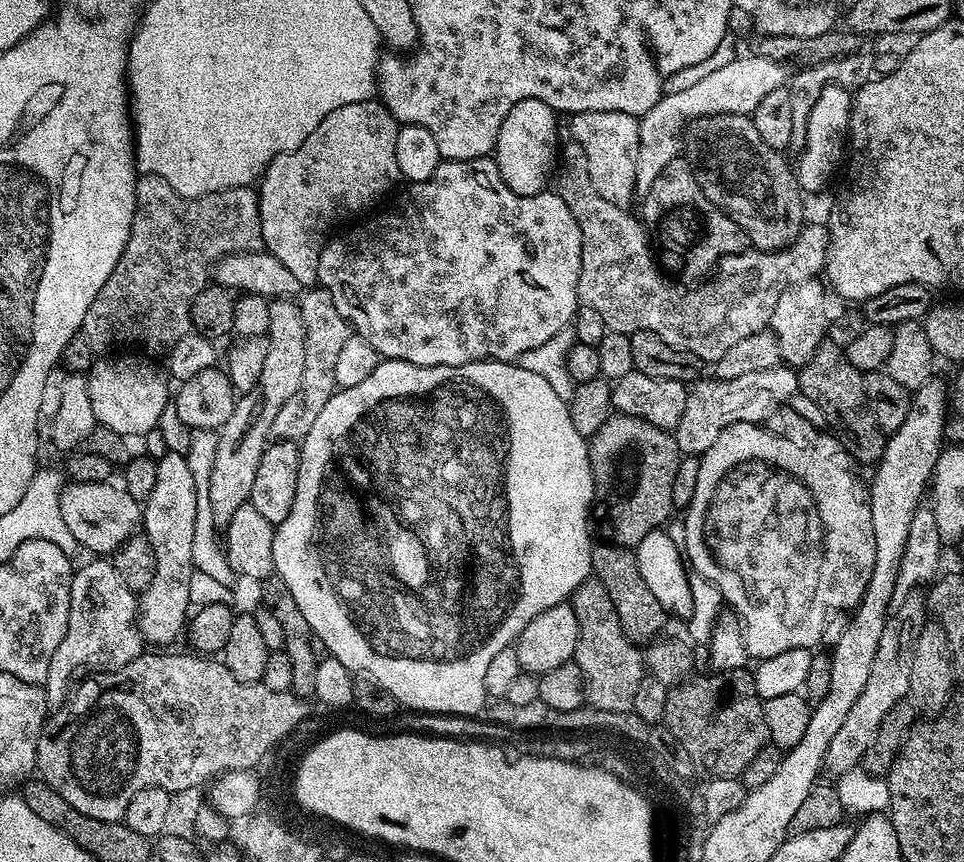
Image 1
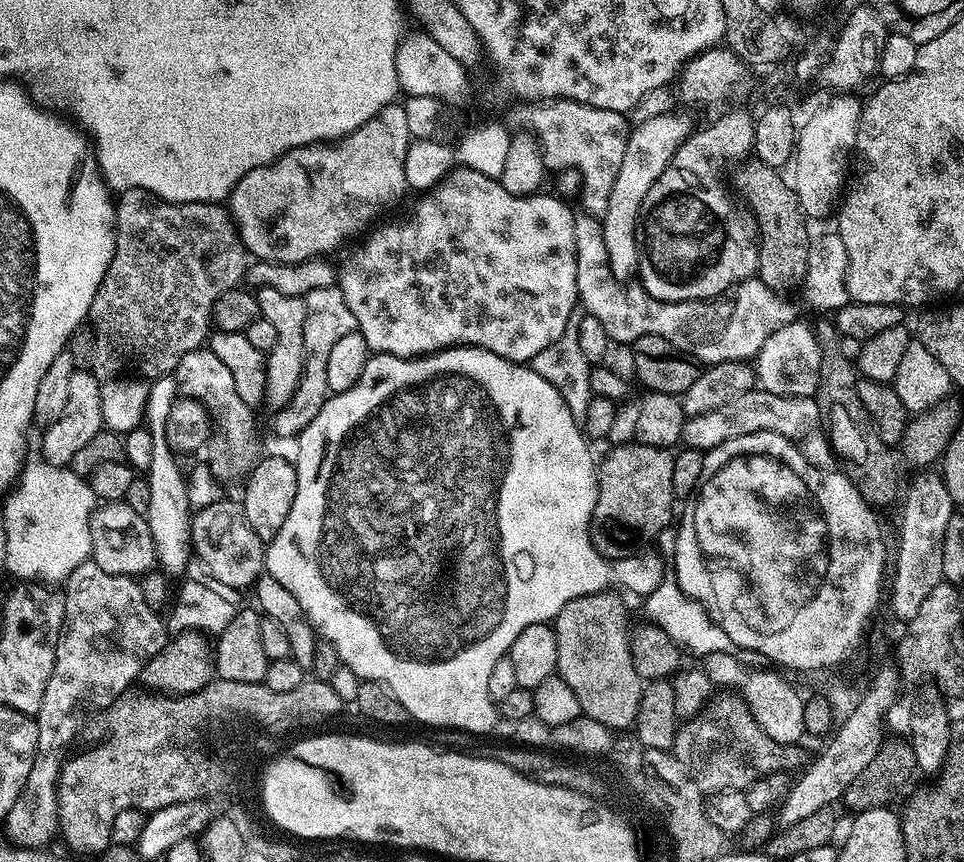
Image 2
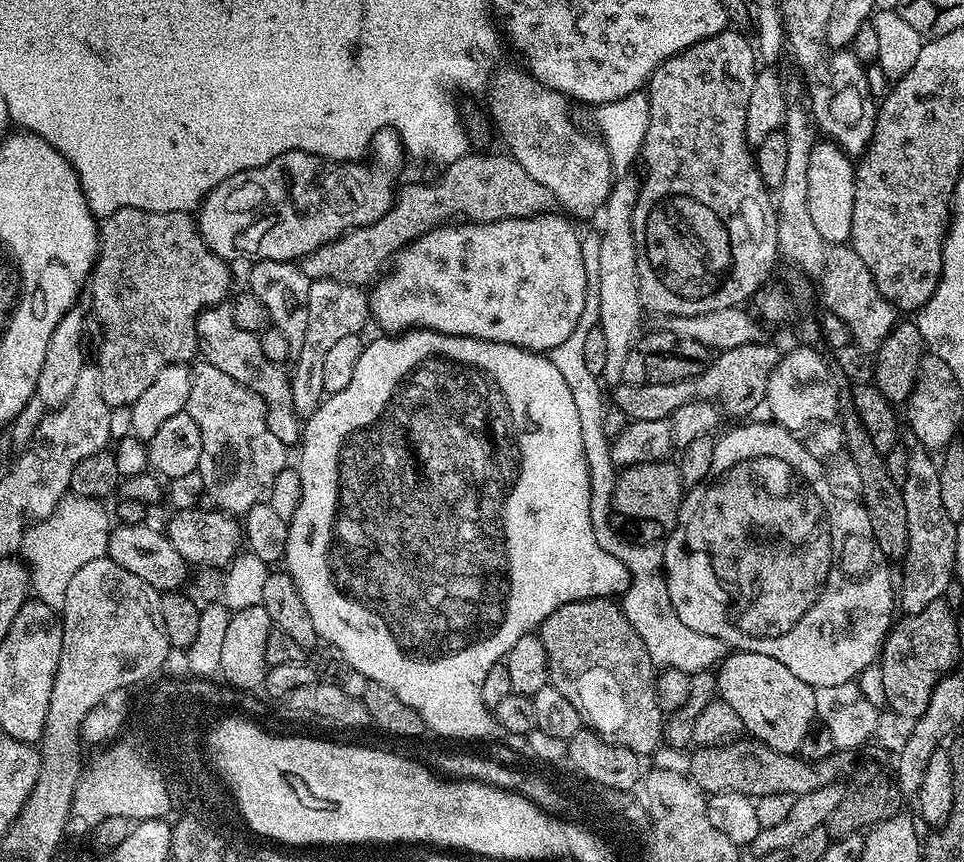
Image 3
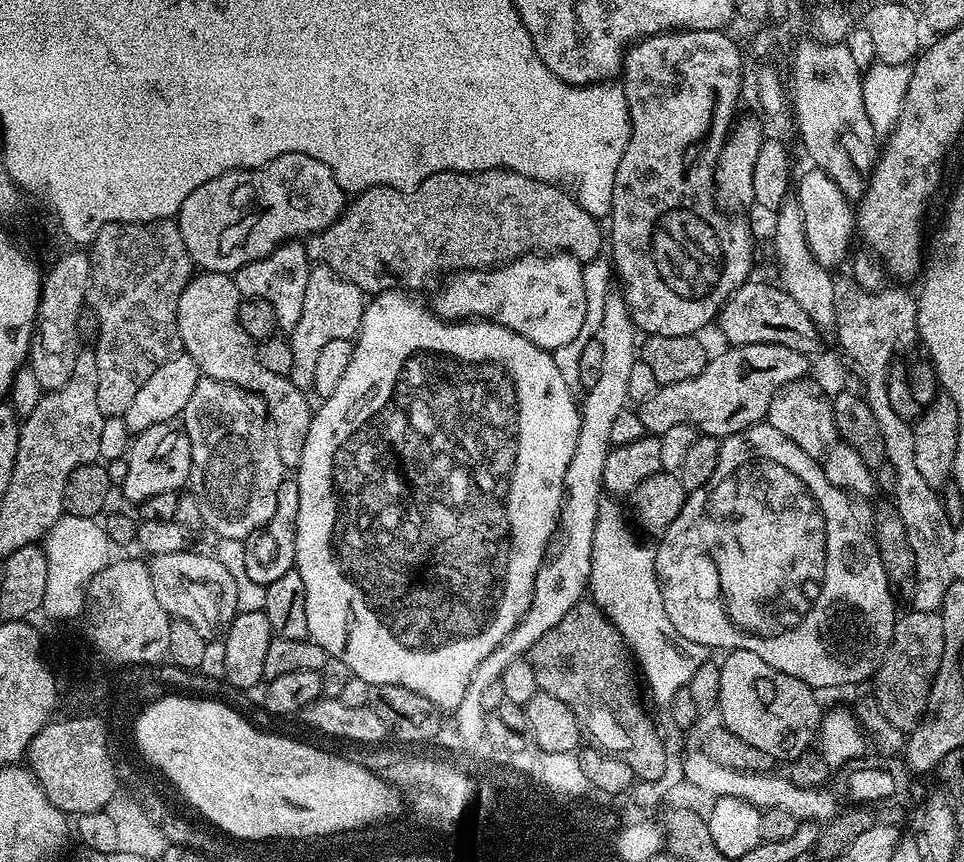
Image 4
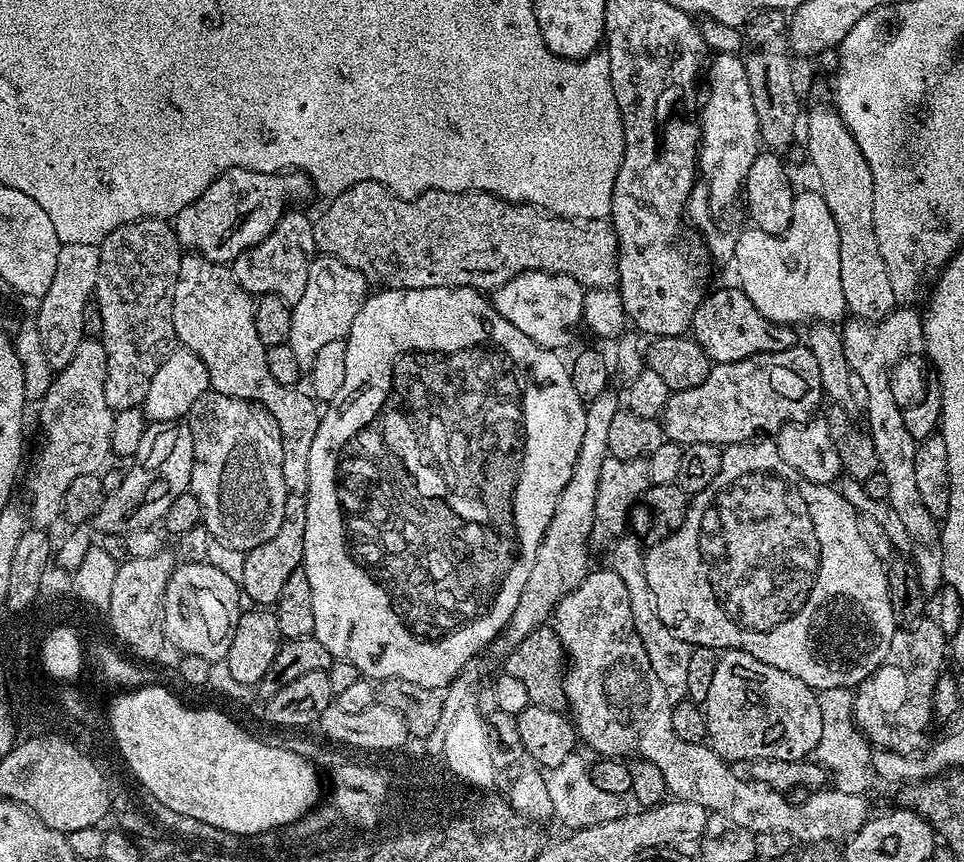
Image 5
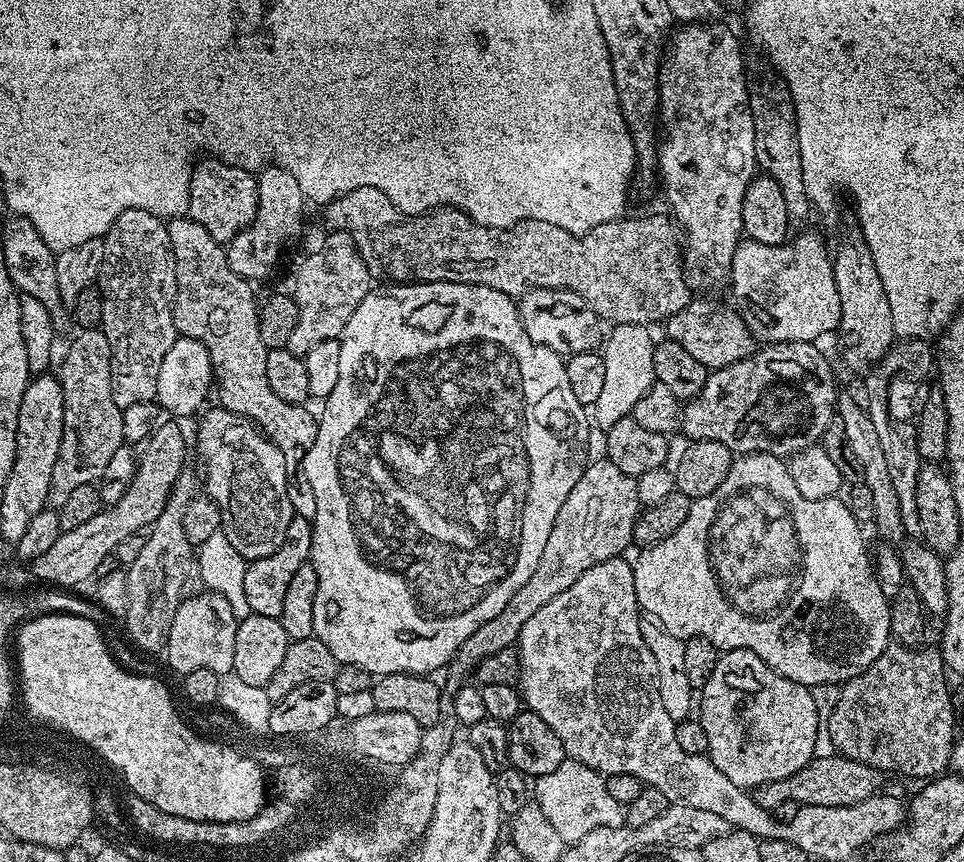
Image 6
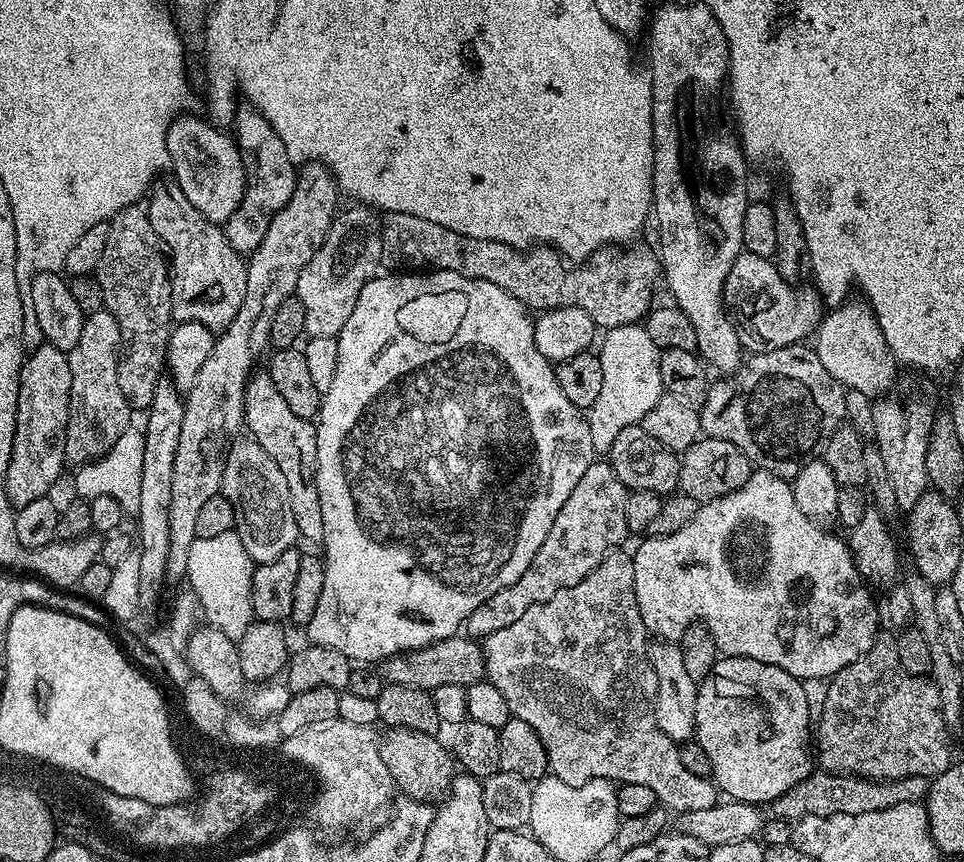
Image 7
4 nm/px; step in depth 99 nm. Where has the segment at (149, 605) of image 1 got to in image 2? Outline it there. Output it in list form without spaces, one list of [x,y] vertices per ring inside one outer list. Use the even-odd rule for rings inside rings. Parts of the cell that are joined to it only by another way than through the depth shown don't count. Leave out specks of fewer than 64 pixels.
[[[157,418],[150,424],[150,431],[154,438],[154,455],[146,473],[150,486],[150,510],[146,517],[150,534],[153,535],[153,544],[156,547],[156,556],[161,569],[169,577],[183,577],[193,555],[191,542],[191,520],[194,509],[188,500],[189,481],[186,479],[185,469],[180,469],[177,453],[166,442],[164,421]]]

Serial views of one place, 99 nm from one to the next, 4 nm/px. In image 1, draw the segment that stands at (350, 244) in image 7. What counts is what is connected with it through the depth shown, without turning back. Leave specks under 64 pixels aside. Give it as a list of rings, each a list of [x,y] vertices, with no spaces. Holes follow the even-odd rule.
[[[312,286],[299,297],[298,303],[302,310],[302,322],[306,326],[306,370],[302,374],[302,386],[298,386],[298,394],[274,414],[274,426],[271,439],[303,441],[306,434],[310,434],[310,426],[322,414],[322,406],[330,402],[330,398],[337,392],[334,370],[338,363],[338,353],[350,334],[350,326],[342,314],[334,306],[334,298],[325,288]]]

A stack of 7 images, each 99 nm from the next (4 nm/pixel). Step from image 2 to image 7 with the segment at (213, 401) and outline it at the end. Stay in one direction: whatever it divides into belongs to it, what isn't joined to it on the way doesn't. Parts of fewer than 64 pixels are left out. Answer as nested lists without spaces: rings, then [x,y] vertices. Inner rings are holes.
[[[245,438],[244,441],[235,441],[225,457],[225,468],[223,470],[223,486],[221,495],[227,498],[235,512],[235,531],[242,538],[242,544],[250,556],[252,562],[257,564],[269,564],[286,550],[295,547],[299,539],[297,523],[294,520],[294,512],[291,509],[290,490],[282,470],[274,462],[266,450],[262,450],[256,441]]]

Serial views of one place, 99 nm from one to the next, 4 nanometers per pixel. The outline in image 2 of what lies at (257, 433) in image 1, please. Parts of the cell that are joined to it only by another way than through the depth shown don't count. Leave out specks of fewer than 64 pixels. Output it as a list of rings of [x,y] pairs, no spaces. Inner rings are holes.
[[[256,288],[254,295],[260,315],[263,319],[269,320],[274,325],[274,330],[278,330],[278,342],[274,342],[274,350],[266,353],[268,365],[266,366],[266,378],[268,382],[268,394],[266,397],[267,407],[275,410],[286,406],[298,390],[298,382],[302,378],[304,369],[304,351],[306,350],[306,338],[304,337],[304,327],[306,326],[306,306],[299,296],[282,294],[282,290],[273,288]]]

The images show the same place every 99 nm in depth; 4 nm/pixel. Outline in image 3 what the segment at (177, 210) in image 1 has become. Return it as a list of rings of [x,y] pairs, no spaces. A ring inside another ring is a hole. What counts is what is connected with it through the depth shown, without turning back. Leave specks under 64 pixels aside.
[[[137,208],[114,210],[114,214],[105,216],[99,221],[98,235],[100,238],[100,250],[96,253],[96,264],[92,268],[90,288],[92,284],[91,311],[102,326],[102,346],[98,353],[102,402],[106,402],[111,409],[128,408],[135,404],[136,399],[142,394],[142,390],[146,390],[146,386],[150,386],[150,382],[154,382],[158,370],[166,370],[166,366],[171,364],[188,364],[197,355],[196,317],[204,309],[212,308],[215,304],[223,304],[229,299],[228,291],[232,288],[232,272],[228,269],[231,268],[229,261],[223,260],[221,256],[215,256],[206,247],[204,239],[200,236],[200,230],[196,226],[195,219],[186,212],[151,212],[150,210],[138,210]]]

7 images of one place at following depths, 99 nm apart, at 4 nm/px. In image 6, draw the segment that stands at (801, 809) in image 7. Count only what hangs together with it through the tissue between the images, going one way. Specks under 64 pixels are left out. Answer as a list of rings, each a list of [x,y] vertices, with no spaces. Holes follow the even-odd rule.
[[[833,754],[826,757],[815,757],[798,774],[790,774],[790,778],[763,784],[755,789],[754,795],[758,806],[774,810],[782,806],[782,802],[798,802],[802,806],[854,806],[866,798],[877,795],[881,791],[881,771],[871,768],[862,762],[852,760],[848,756]]]

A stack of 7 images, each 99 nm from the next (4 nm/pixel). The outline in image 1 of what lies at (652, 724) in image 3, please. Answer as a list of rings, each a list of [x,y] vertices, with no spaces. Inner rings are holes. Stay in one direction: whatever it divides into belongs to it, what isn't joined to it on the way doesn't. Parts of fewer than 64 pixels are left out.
[[[595,578],[584,580],[572,593],[570,603],[578,626],[574,662],[584,675],[587,703],[598,710],[629,711],[638,684],[646,675],[641,649],[624,636],[618,613],[602,582]]]

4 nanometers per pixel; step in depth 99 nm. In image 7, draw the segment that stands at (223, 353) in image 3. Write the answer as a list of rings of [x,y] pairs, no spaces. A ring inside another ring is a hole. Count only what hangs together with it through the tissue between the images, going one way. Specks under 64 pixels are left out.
[[[164,179],[153,183],[146,211],[170,257],[172,319],[176,324],[198,322],[213,330],[227,326],[234,314],[238,314],[242,298],[246,298],[248,266],[245,257],[230,246],[221,225],[210,222],[194,210],[175,179]],[[266,370],[253,371],[248,377],[246,394],[244,395],[244,424],[249,428],[251,439],[256,441],[262,450],[270,454],[274,462],[282,470],[290,490],[291,509],[297,523],[299,535],[312,546],[323,545],[324,526],[322,520],[322,501],[318,499],[316,485],[316,424],[306,418],[298,418],[290,406],[286,406],[282,394],[278,394],[270,374]]]

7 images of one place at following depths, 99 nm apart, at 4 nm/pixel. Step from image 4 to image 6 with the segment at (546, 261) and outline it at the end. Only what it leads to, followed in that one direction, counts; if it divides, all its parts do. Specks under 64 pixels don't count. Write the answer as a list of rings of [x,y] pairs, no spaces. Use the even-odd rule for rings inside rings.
[[[529,288],[519,297],[518,311],[522,326],[534,343],[546,346],[551,352],[559,352],[565,358],[597,351],[606,336],[605,329],[600,329],[600,316],[594,314],[588,303],[570,290]]]

